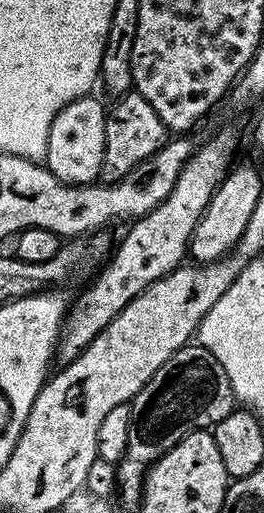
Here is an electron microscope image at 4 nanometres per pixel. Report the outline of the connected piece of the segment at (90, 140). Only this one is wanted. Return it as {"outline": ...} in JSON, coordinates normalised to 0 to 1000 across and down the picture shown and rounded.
{"outline":[[[337,183],[265,199],[216,222],[189,246],[182,290],[163,318],[239,359],[360,359],[379,351],[386,308],[402,292],[402,203]]]}

